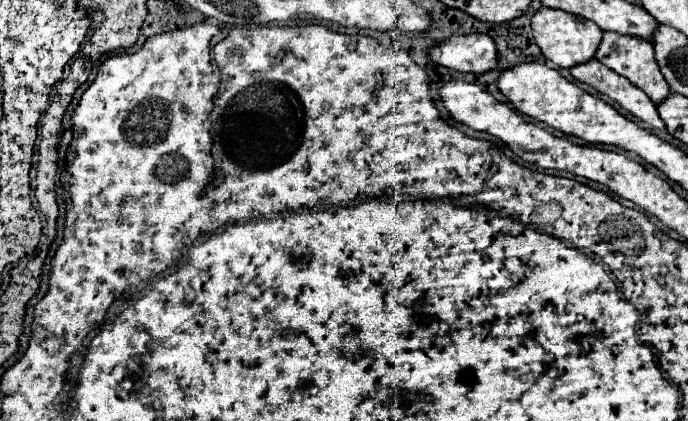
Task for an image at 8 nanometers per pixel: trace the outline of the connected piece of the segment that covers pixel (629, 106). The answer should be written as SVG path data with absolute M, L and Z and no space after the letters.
M590 60L588 64L578 64L576 68L570 70L570 74L576 80L590 84L598 92L616 100L624 110L628 110L638 120L646 122L652 130L666 130L656 104L638 86L628 82L628 78L622 78L610 68L604 68L604 64L600 64L598 60Z

